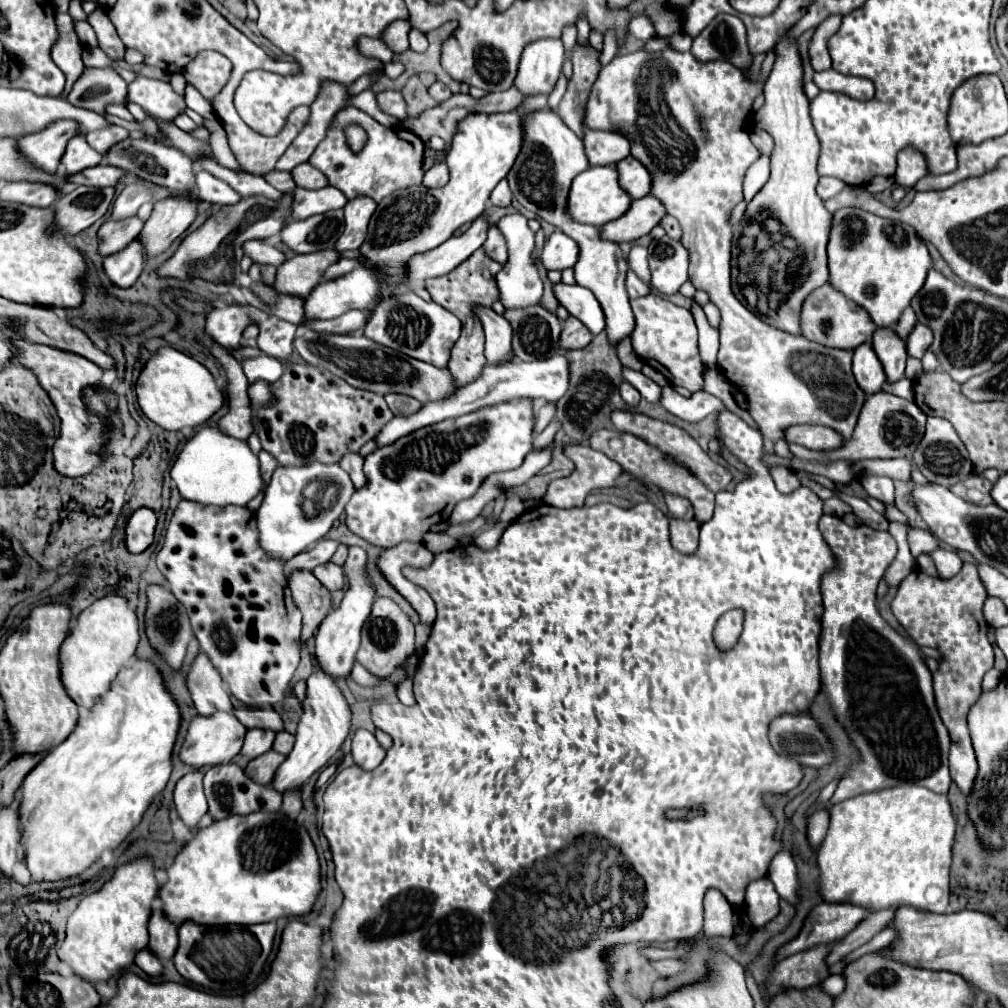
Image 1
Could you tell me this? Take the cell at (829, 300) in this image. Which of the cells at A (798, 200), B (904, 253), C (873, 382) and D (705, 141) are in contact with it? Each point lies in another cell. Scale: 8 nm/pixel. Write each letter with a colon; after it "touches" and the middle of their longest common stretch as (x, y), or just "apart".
A: touches (803, 303)
B: touches (855, 302)
C: touches (861, 344)
D: touches (824, 344)

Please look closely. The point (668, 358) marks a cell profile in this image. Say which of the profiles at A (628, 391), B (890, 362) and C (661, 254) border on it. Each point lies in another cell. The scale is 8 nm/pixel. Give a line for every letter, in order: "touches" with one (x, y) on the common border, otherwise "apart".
A: apart
B: apart
C: touches (658, 293)

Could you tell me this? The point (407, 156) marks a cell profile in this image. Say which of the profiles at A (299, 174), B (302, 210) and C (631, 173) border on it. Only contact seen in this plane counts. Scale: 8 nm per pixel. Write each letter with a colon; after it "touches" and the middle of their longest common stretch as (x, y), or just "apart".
A: touches (319, 170)
B: touches (339, 190)
C: apart

